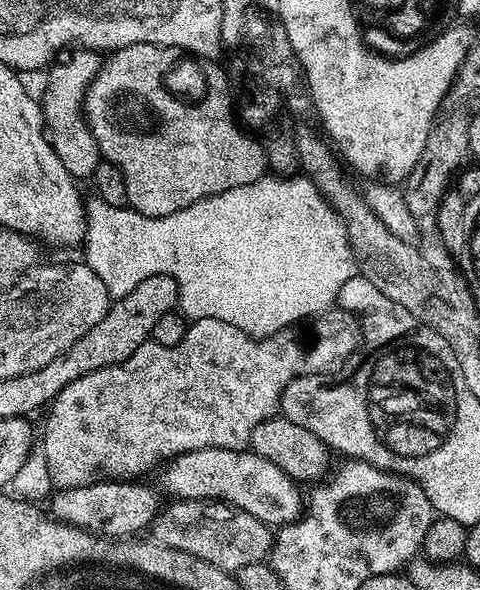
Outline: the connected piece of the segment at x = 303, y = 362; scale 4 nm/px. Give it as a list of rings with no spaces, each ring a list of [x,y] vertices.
[[[341,308],[331,309],[324,314],[315,314],[313,318],[303,321],[287,330],[276,332],[267,338],[252,338],[249,334],[240,332],[240,328],[232,328],[232,324],[224,324],[224,320],[211,318],[195,318],[187,325],[184,340],[175,346],[156,344],[152,340],[145,342],[128,360],[120,364],[112,364],[100,368],[96,372],[88,372],[80,376],[80,380],[72,380],[68,388],[64,388],[54,398],[48,407],[50,415],[46,418],[46,427],[42,430],[42,444],[40,451],[47,457],[48,472],[51,474],[53,485],[59,490],[75,489],[77,486],[88,485],[99,476],[110,480],[138,480],[150,469],[161,467],[184,452],[196,452],[200,448],[228,448],[229,450],[243,449],[249,443],[252,430],[264,420],[275,417],[279,413],[282,400],[282,389],[292,380],[304,378],[307,374],[333,375],[341,371],[355,357],[356,354],[356,319],[354,315]]]

